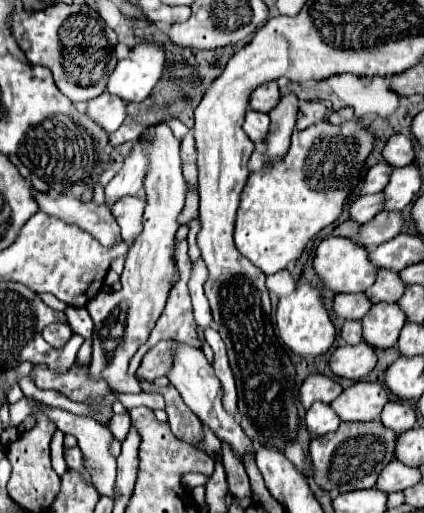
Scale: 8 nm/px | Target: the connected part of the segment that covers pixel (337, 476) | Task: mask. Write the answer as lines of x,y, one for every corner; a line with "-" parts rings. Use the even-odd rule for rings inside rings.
343,421
335,433
327,433
327,437
315,437
311,441
309,453
313,461
315,483
325,491
335,489
335,493
375,487
381,469
395,459
395,443
397,433
391,433
391,429
387,429
381,421

